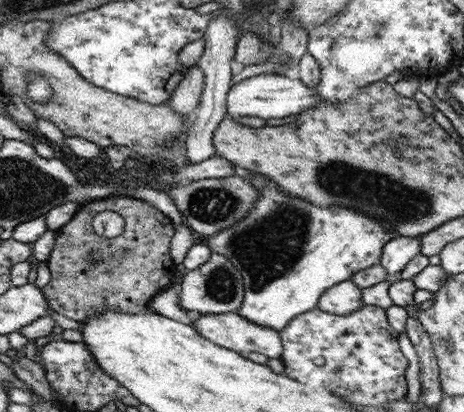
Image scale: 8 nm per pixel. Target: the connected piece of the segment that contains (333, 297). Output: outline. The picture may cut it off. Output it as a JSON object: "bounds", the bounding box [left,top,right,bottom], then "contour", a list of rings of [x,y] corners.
{"bounds":[317,279,364,316],"contour":[[[350,279],[328,289],[320,297],[317,308],[338,316],[350,315],[364,306],[361,289]]]}

